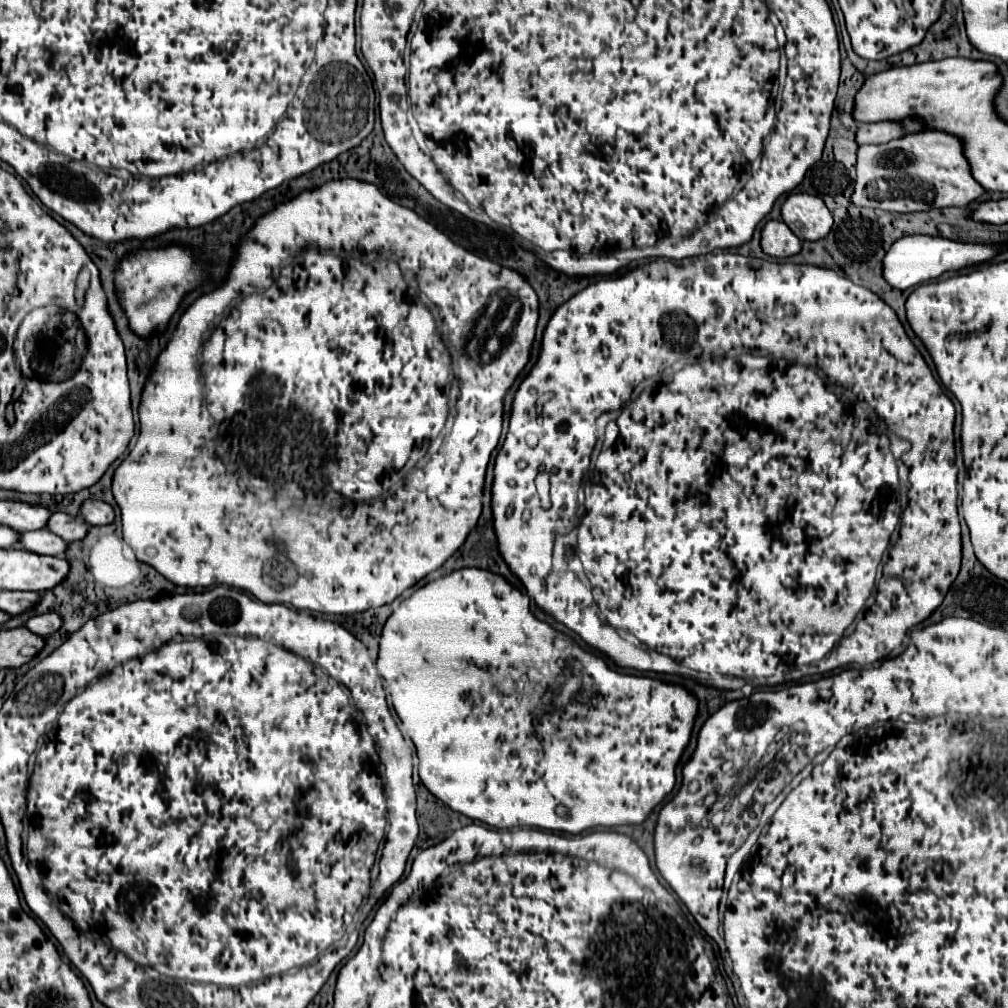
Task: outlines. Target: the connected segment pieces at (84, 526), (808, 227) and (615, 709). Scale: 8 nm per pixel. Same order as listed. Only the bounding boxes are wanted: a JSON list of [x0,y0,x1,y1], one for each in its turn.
[[48,513,90,543],[782,193,832,241],[376,567,698,835]]

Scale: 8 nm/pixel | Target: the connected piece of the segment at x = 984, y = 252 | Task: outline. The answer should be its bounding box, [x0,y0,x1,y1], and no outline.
[884,235,1002,289]

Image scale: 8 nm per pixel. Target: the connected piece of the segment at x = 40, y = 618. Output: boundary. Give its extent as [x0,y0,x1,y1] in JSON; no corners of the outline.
[26,613,62,637]

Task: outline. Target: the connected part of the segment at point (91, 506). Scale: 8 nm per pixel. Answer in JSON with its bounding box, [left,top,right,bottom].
[82,501,114,525]

